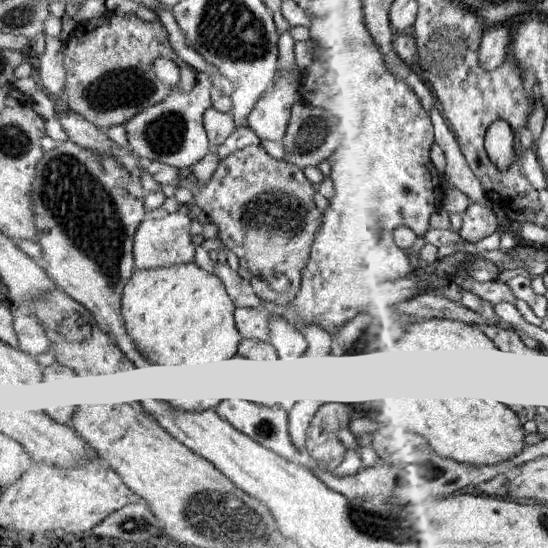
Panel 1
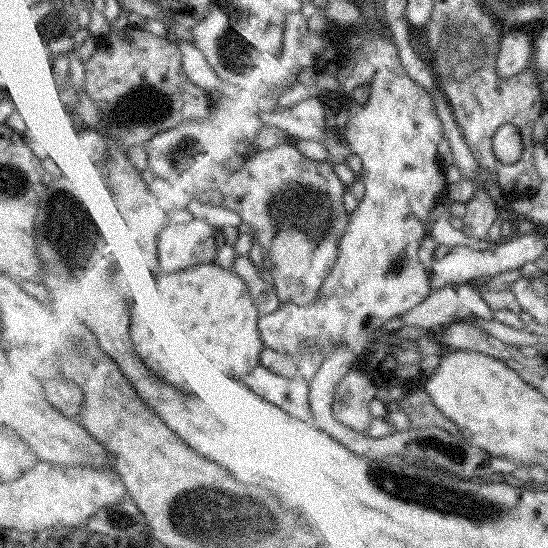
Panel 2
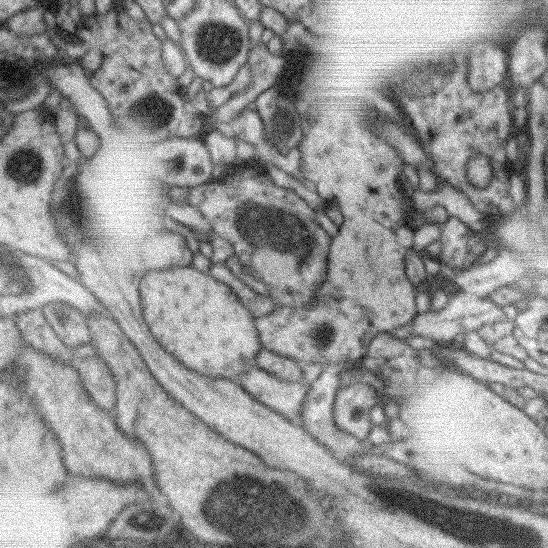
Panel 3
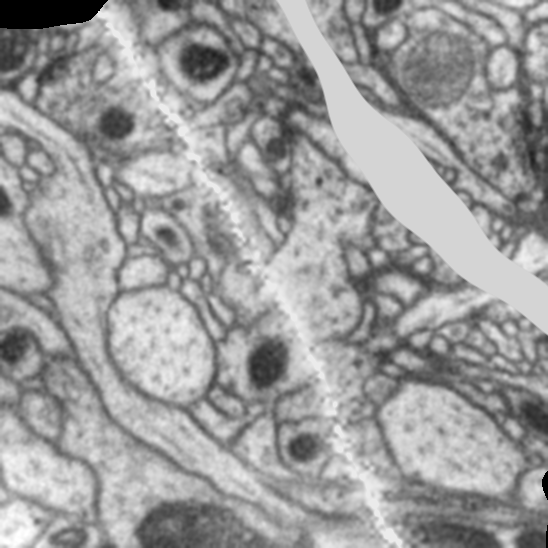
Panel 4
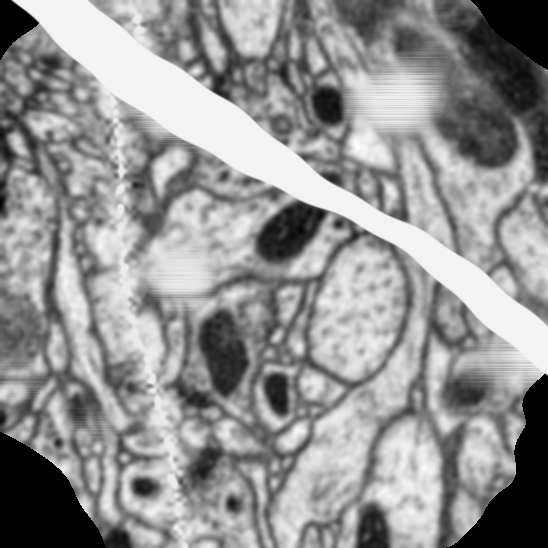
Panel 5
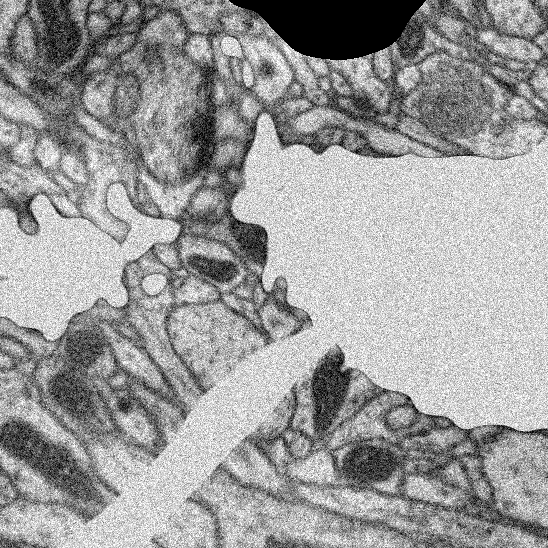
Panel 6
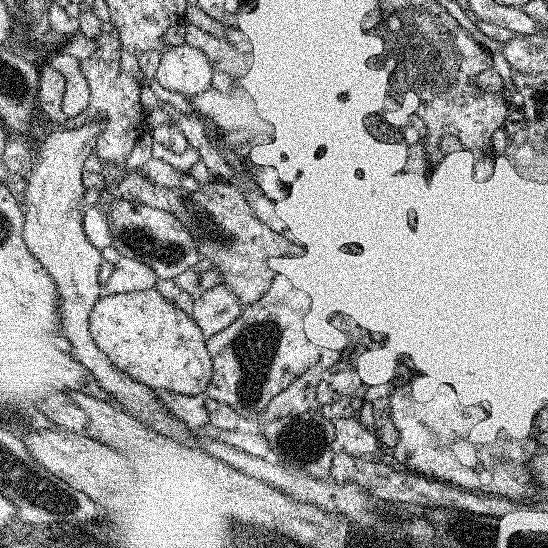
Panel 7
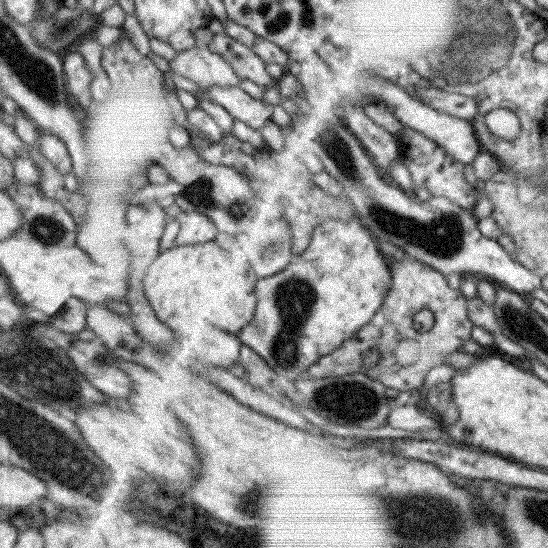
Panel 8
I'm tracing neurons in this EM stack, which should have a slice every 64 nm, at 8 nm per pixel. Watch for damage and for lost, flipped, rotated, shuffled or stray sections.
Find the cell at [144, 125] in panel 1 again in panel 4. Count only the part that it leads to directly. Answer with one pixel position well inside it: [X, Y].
[149, 175]

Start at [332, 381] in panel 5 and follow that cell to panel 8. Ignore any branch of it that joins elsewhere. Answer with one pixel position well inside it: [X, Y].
[196, 230]

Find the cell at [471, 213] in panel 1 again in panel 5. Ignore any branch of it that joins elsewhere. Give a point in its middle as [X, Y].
[86, 167]

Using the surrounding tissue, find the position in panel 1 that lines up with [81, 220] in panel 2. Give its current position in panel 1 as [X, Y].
[85, 185]

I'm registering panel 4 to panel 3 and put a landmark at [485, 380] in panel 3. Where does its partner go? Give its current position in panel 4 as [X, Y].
[447, 378]

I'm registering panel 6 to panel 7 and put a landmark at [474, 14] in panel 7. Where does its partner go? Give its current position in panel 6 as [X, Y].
[492, 51]

